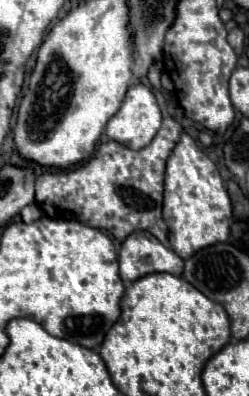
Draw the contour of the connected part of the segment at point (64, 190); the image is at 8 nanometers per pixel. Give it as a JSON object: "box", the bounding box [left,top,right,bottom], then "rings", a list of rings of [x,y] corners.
{"box":[36,118,182,244],"rings":[[[164,118],[158,134],[154,140],[142,148],[142,150],[130,150],[118,142],[106,142],[98,148],[96,156],[76,168],[76,170],[66,170],[66,172],[48,172],[42,174],[36,180],[36,204],[42,208],[42,212],[50,218],[62,218],[62,220],[78,220],[82,224],[88,224],[92,228],[108,230],[118,242],[124,242],[132,232],[136,230],[146,230],[154,234],[162,244],[168,244],[168,226],[162,220],[162,196],[164,196],[164,170],[166,170],[166,160],[172,154],[174,144],[178,142],[182,134],[182,126],[174,118]]]}

